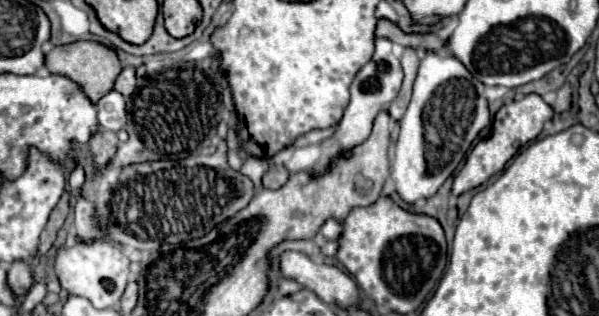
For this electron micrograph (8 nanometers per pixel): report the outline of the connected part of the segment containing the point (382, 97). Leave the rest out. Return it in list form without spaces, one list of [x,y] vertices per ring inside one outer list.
[[[376,39],[376,53],[370,59],[370,63],[366,63],[354,77],[352,85],[350,85],[350,103],[344,109],[342,119],[336,125],[334,137],[332,139],[324,139],[320,143],[322,155],[320,159],[306,169],[310,173],[310,177],[322,177],[322,173],[326,173],[326,169],[330,169],[330,165],[338,159],[338,157],[350,157],[352,149],[358,147],[362,141],[366,141],[366,137],[372,131],[372,121],[376,119],[376,115],[380,111],[384,111],[390,101],[398,95],[398,89],[402,85],[402,67],[400,67],[400,59],[394,55],[394,43],[390,39]]]

